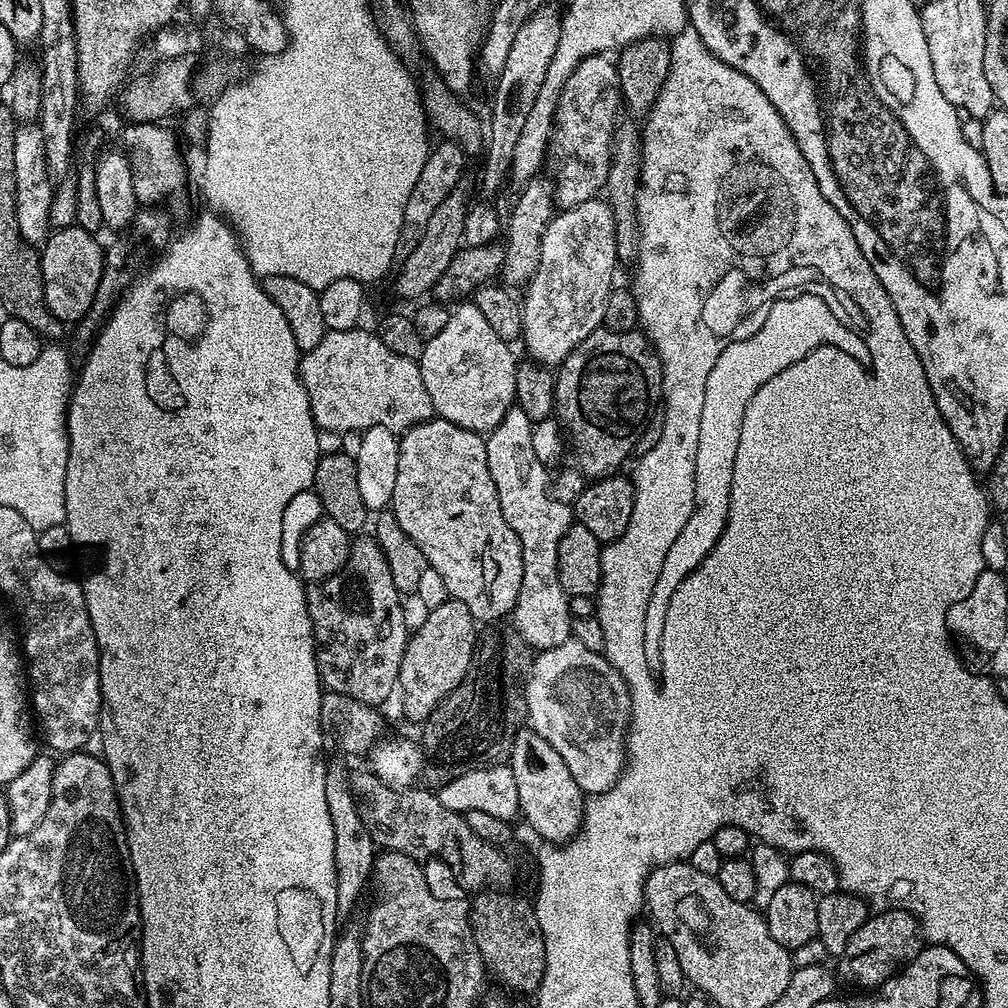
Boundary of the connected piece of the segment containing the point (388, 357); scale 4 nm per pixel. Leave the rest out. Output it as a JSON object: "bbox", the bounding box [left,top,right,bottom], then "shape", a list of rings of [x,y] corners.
{"bbox":[299,326,434,434],"shape":[[[364,326],[337,332],[327,331],[318,346],[301,355],[299,373],[300,381],[306,386],[306,394],[310,398],[310,410],[316,419],[317,429],[325,432],[360,434],[372,426],[386,426],[394,433],[403,434],[434,416],[419,363],[402,358],[402,354],[394,354],[394,350],[388,349],[375,331],[367,332]]]}

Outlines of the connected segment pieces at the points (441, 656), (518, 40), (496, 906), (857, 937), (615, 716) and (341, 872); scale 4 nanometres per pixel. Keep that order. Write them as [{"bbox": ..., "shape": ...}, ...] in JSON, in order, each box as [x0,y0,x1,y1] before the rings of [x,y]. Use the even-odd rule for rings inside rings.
[{"bbox":[398,598,478,721],"shape":[[[449,598],[442,602],[442,606],[431,609],[428,617],[421,622],[409,635],[408,645],[402,654],[402,666],[400,667],[400,683],[398,685],[398,697],[404,712],[412,720],[427,721],[428,715],[432,713],[449,696],[455,688],[466,678],[466,670],[472,664],[472,653],[476,650],[478,639],[478,624],[472,619],[470,610],[462,606],[462,602]]]},{"bbox":[476,4,561,193],"shape":[[[545,4],[534,13],[530,19],[520,28],[514,42],[510,47],[508,58],[503,70],[496,77],[494,84],[496,90],[490,110],[490,128],[486,132],[486,147],[484,150],[484,170],[476,182],[476,192],[490,192],[495,190],[501,193],[505,182],[509,179],[509,171],[512,164],[512,152],[518,141],[518,137],[525,125],[529,111],[534,105],[540,85],[544,81],[544,75],[561,34],[561,13],[556,12],[550,4]]]},{"bbox":[470,894,546,994],"shape":[[[480,894],[475,897],[476,905],[470,908],[470,919],[472,922],[474,942],[478,942],[478,950],[484,959],[485,969],[492,972],[505,984],[507,991],[512,994],[524,994],[520,992],[539,993],[540,983],[546,970],[546,946],[542,938],[542,930],[536,927],[536,913],[533,905],[528,904],[518,897],[512,896],[509,900],[503,900],[500,894]]]},{"bbox":[838,906,922,990],"shape":[[[904,906],[889,907],[889,912],[869,915],[868,921],[850,938],[844,955],[839,957],[838,976],[860,990],[875,990],[898,969],[913,960],[922,947],[920,923]]]},{"bbox":[524,638,632,794],"shape":[[[575,638],[562,642],[562,646],[536,652],[524,697],[528,707],[527,723],[538,734],[542,734],[542,738],[546,738],[554,750],[558,750],[562,762],[566,762],[570,774],[574,774],[574,782],[578,782],[581,790],[586,794],[610,790],[626,763],[628,721],[632,719],[632,707],[628,684],[607,658],[599,652],[588,650]]]},{"bbox":[326,764,378,918],"shape":[[[328,764],[326,770],[326,806],[330,809],[330,823],[334,826],[334,870],[338,882],[337,917],[344,918],[356,908],[362,888],[369,883],[372,863],[376,861],[378,849],[366,830],[362,817],[358,815],[358,806],[354,806],[354,794],[350,772],[340,764]]]}]

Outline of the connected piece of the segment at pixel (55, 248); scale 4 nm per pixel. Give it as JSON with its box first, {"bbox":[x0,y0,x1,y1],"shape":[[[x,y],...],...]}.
{"bbox":[40,224,104,324],"shape":[[[77,224],[68,225],[66,228],[55,229],[41,247],[40,269],[43,274],[43,296],[47,308],[52,314],[65,324],[79,323],[87,316],[92,308],[94,294],[97,293],[98,282],[104,273],[104,248],[93,233],[84,231]]]}

